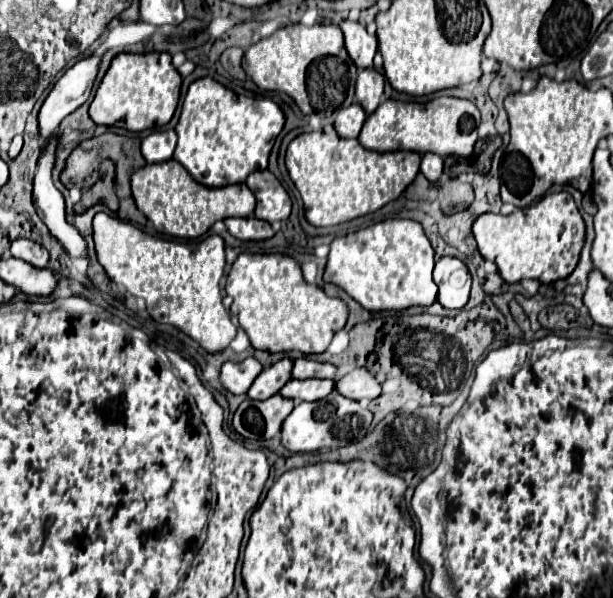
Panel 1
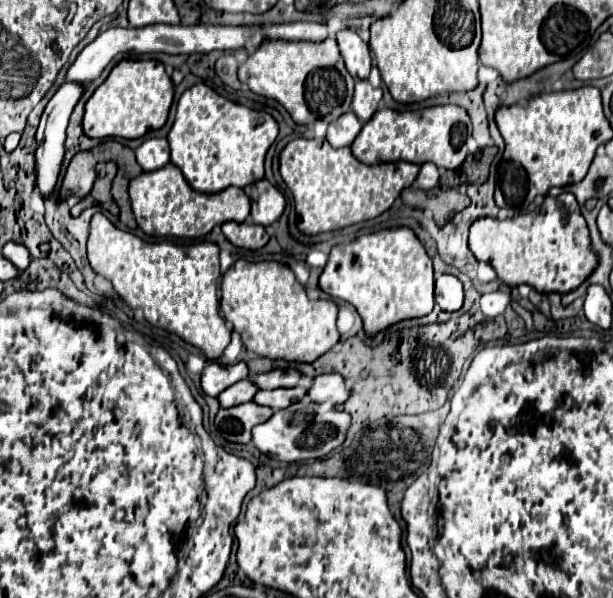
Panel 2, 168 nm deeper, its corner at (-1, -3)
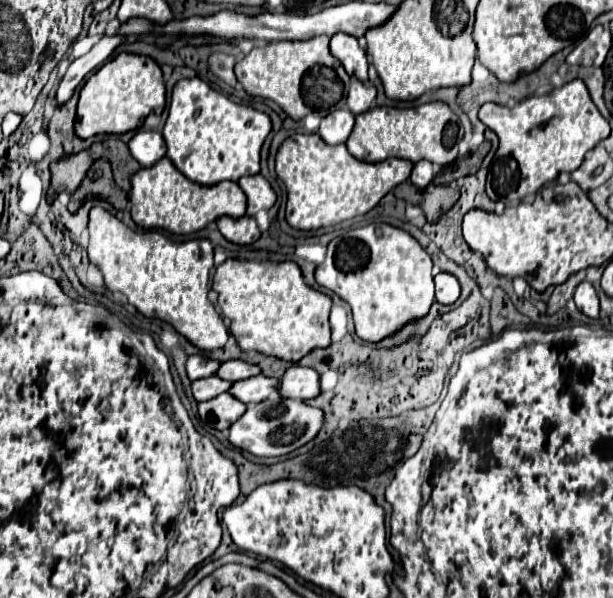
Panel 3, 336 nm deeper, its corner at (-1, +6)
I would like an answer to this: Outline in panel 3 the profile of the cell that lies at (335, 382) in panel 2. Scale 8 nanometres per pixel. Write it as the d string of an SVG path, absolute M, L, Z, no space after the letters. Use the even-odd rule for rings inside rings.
M300 365L290 367L282 377L280 393L286 399L304 399L304 401L318 397L322 393L318 371Z

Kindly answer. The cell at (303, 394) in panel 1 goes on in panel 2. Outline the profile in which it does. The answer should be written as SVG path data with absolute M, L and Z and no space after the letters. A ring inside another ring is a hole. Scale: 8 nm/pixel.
M294 386L294 388L276 388L276 390L258 390L258 394L254 394L254 402L268 406L272 410L282 410L286 406L290 406L294 400L306 396L306 388Z

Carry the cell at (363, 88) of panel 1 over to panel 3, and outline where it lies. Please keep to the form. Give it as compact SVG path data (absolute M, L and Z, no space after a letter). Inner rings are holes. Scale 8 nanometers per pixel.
M352 81L350 83L348 107L354 115L360 115L360 113L368 111L374 105L374 99L376 99L376 87L372 87L370 83L362 83L362 81Z

